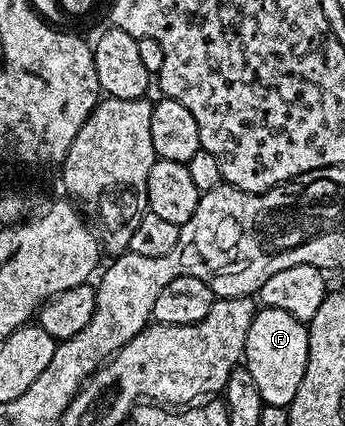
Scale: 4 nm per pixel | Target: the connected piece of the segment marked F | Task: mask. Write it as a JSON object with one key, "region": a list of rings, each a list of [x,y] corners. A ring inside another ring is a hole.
{"region":[[[260,307],[249,326],[249,338],[245,338],[243,360],[253,374],[253,382],[257,382],[257,390],[261,390],[264,404],[287,408],[297,394],[297,386],[301,386],[301,378],[305,378],[305,366],[309,358],[309,338],[307,324],[293,318],[293,314],[285,314],[285,310]]]}

